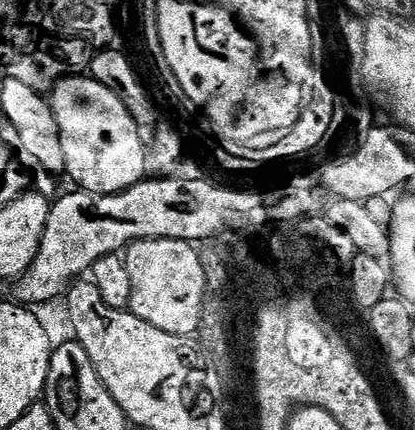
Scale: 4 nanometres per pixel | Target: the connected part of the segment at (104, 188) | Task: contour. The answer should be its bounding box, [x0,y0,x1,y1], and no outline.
[51,75,146,193]

